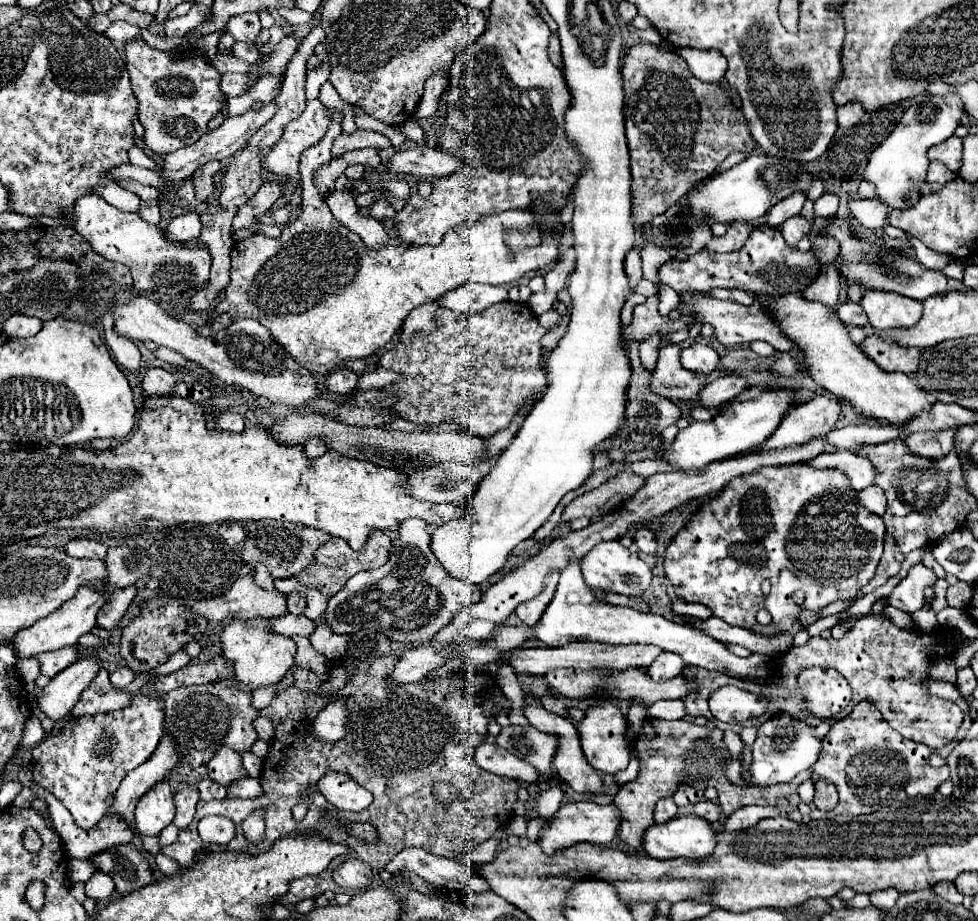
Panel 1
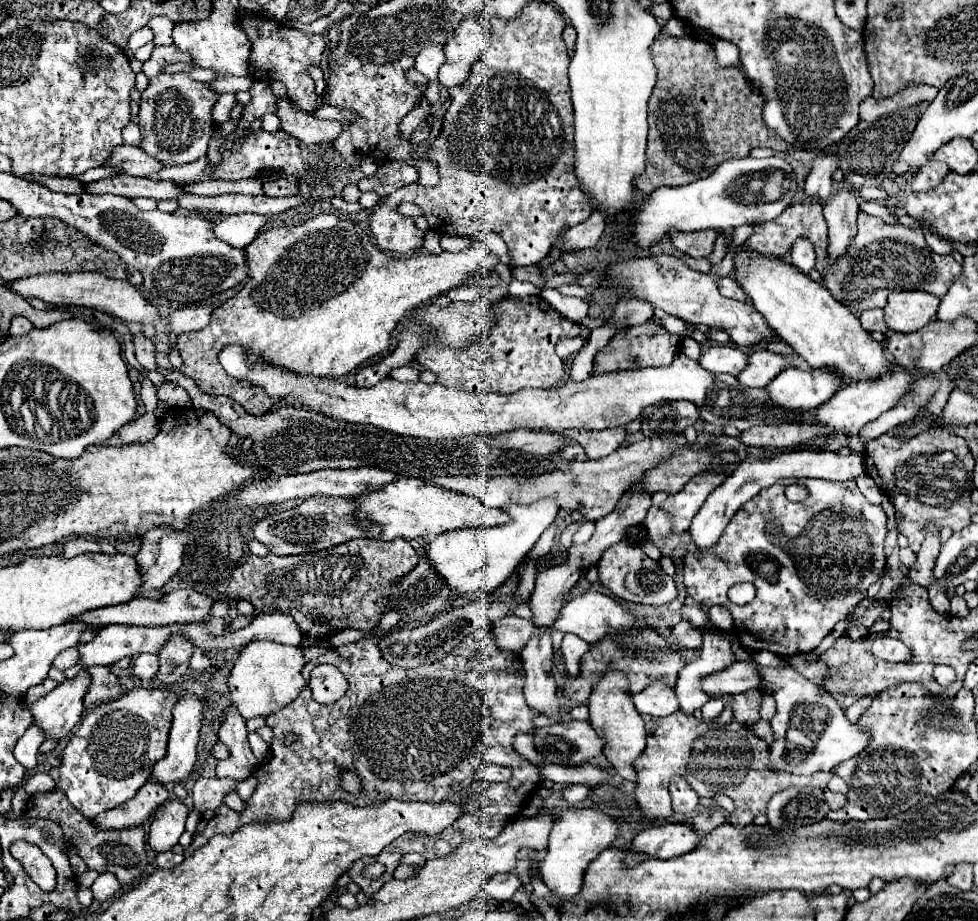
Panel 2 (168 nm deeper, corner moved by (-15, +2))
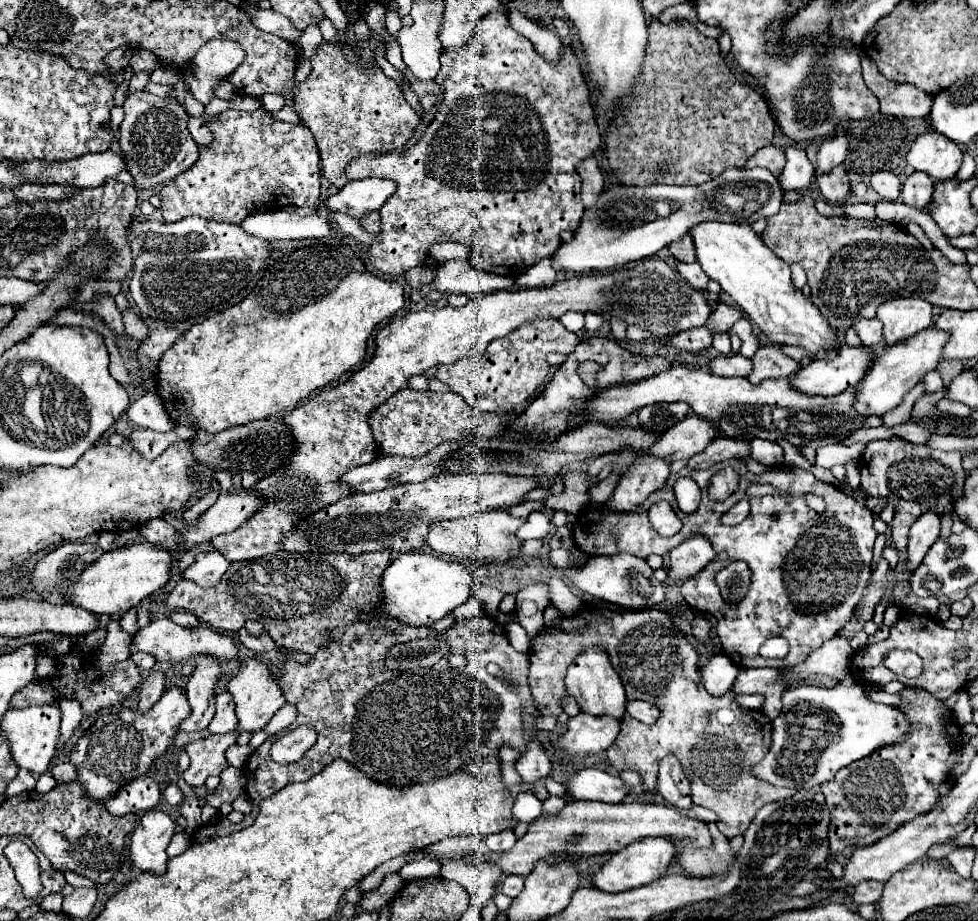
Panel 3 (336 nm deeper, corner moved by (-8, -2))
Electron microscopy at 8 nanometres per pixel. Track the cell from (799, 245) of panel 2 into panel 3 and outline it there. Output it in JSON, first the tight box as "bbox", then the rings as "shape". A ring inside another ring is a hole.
{"bbox":[791,263,807,291],"shape":[[[797,263],[791,265],[791,281],[793,281],[793,287],[799,289],[799,291],[801,291],[801,289],[805,287],[805,283],[807,283],[807,277],[805,277],[803,267],[797,265]]]}

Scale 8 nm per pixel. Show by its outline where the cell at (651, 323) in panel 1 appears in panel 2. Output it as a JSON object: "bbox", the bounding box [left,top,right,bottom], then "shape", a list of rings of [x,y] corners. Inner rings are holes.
{"bbox":[594,319,680,373],"shape":[[[650,319],[642,325],[628,327],[618,331],[610,343],[596,353],[594,359],[594,371],[596,373],[608,373],[618,369],[634,369],[634,367],[664,367],[674,361],[674,357],[680,351],[680,339],[676,339],[674,333],[670,333],[660,319]]]}

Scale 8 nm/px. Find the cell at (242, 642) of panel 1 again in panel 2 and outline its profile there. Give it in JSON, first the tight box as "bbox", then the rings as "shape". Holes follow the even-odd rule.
{"bbox":[228,641,306,719],"shape":[[[252,641],[244,645],[228,679],[232,701],[240,709],[240,715],[244,719],[252,719],[258,715],[266,717],[286,707],[292,699],[296,699],[296,695],[306,685],[300,673],[304,665],[306,661],[300,645],[294,647],[294,645],[280,645],[272,641]]]}

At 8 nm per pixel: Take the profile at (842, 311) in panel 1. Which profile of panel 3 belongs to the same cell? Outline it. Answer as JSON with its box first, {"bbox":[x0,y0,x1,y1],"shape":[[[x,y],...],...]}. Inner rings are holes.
{"bbox":[855,319,883,347],"shape":[[[861,319],[855,323],[855,329],[865,347],[877,347],[883,341],[881,327],[883,327],[883,323],[879,319]]]}

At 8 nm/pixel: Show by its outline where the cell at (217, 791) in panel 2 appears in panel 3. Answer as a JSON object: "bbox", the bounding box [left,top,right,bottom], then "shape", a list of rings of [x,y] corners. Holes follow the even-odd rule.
{"bbox":[205,767,245,807],"shape":[[[227,767],[225,771],[221,771],[221,785],[213,791],[205,795],[205,803],[211,807],[219,807],[221,803],[233,803],[239,795],[243,795],[245,791],[245,775],[241,769],[235,767]]]}

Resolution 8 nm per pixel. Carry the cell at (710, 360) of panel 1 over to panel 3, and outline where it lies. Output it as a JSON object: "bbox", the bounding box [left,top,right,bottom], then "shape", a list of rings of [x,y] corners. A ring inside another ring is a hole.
{"bbox":[709,353,753,377],"shape":[[[741,353],[719,355],[709,361],[709,369],[711,373],[723,375],[723,377],[747,377],[753,369],[753,361],[743,357]]]}

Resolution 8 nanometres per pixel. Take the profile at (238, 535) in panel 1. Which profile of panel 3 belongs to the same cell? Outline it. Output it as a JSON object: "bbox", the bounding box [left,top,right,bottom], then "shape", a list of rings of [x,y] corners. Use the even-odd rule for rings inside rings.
{"bbox":[183,551,229,589],"shape":[[[205,551],[205,553],[199,553],[193,565],[183,571],[183,579],[189,579],[203,589],[211,589],[219,583],[227,567],[229,567],[229,561],[219,551]]]}

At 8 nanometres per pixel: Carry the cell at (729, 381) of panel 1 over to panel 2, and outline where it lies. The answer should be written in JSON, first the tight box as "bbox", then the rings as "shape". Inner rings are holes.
{"bbox":[738,351,788,387],"shape":[[[756,351],[754,355],[750,355],[750,363],[738,375],[738,381],[744,387],[766,387],[780,371],[784,371],[784,367],[788,367],[788,361],[782,355]]]}

